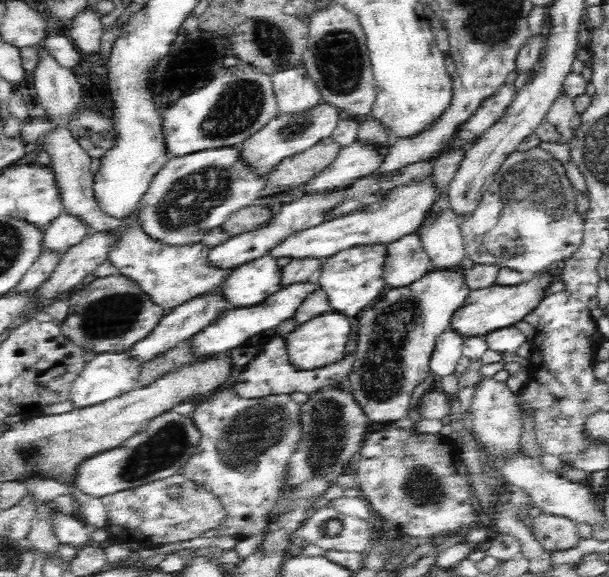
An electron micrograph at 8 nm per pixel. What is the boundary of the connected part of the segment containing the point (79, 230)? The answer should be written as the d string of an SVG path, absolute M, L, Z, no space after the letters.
M64 212L42 231L40 252L52 253L52 255L62 258L89 233L82 223L68 217Z

